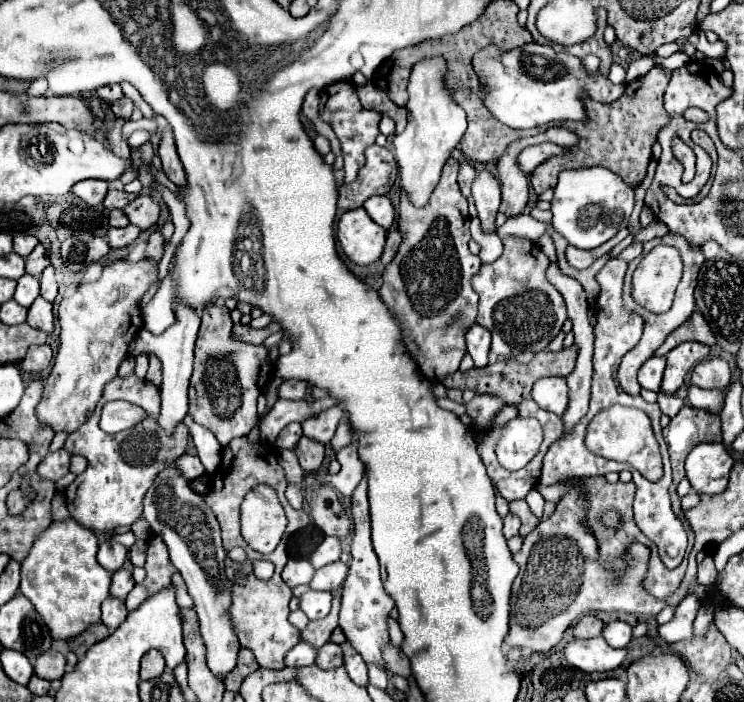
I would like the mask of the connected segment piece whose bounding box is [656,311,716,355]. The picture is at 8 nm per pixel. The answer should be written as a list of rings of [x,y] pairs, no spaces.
[[[694,311],[692,317],[682,323],[678,329],[674,329],[666,341],[658,347],[656,355],[666,355],[668,351],[672,351],[676,345],[684,343],[684,341],[698,341],[698,343],[704,343],[704,345],[714,345],[716,339],[714,339],[714,333],[710,331],[706,319],[702,317],[700,311]]]

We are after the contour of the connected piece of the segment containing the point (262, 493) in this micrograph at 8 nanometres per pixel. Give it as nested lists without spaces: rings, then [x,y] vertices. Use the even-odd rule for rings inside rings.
[[[258,485],[245,496],[240,508],[241,534],[258,553],[272,553],[286,529],[286,515],[272,487]]]

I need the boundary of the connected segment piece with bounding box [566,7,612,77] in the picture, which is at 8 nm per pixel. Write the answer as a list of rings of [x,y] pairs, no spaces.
[[[598,7],[598,15],[602,15],[602,17],[600,17],[600,21],[598,21],[598,31],[596,31],[596,35],[594,35],[592,39],[584,41],[582,45],[566,47],[566,53],[574,55],[574,57],[578,57],[578,59],[584,59],[586,55],[596,55],[596,57],[600,59],[600,69],[598,69],[598,71],[600,71],[604,77],[608,77],[610,65],[612,65],[612,51],[610,51],[610,45],[608,45],[608,43],[604,41],[604,37],[602,37],[602,31],[606,29],[606,9]]]

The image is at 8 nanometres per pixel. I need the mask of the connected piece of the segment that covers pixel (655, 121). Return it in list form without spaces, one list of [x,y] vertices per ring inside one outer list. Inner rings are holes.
[[[654,65],[644,77],[638,79],[638,85],[636,83],[628,85],[626,93],[612,105],[602,105],[594,99],[584,99],[586,123],[572,123],[572,121],[558,123],[566,129],[578,131],[578,135],[582,137],[580,145],[572,147],[568,155],[554,157],[538,165],[536,171],[532,173],[534,191],[542,195],[548,187],[554,187],[558,173],[564,169],[580,169],[580,167],[594,167],[594,165],[608,167],[610,171],[620,175],[628,185],[638,187],[646,177],[646,167],[652,159],[652,145],[656,143],[658,131],[670,121],[670,115],[662,105],[666,85],[668,85],[666,71]]]

